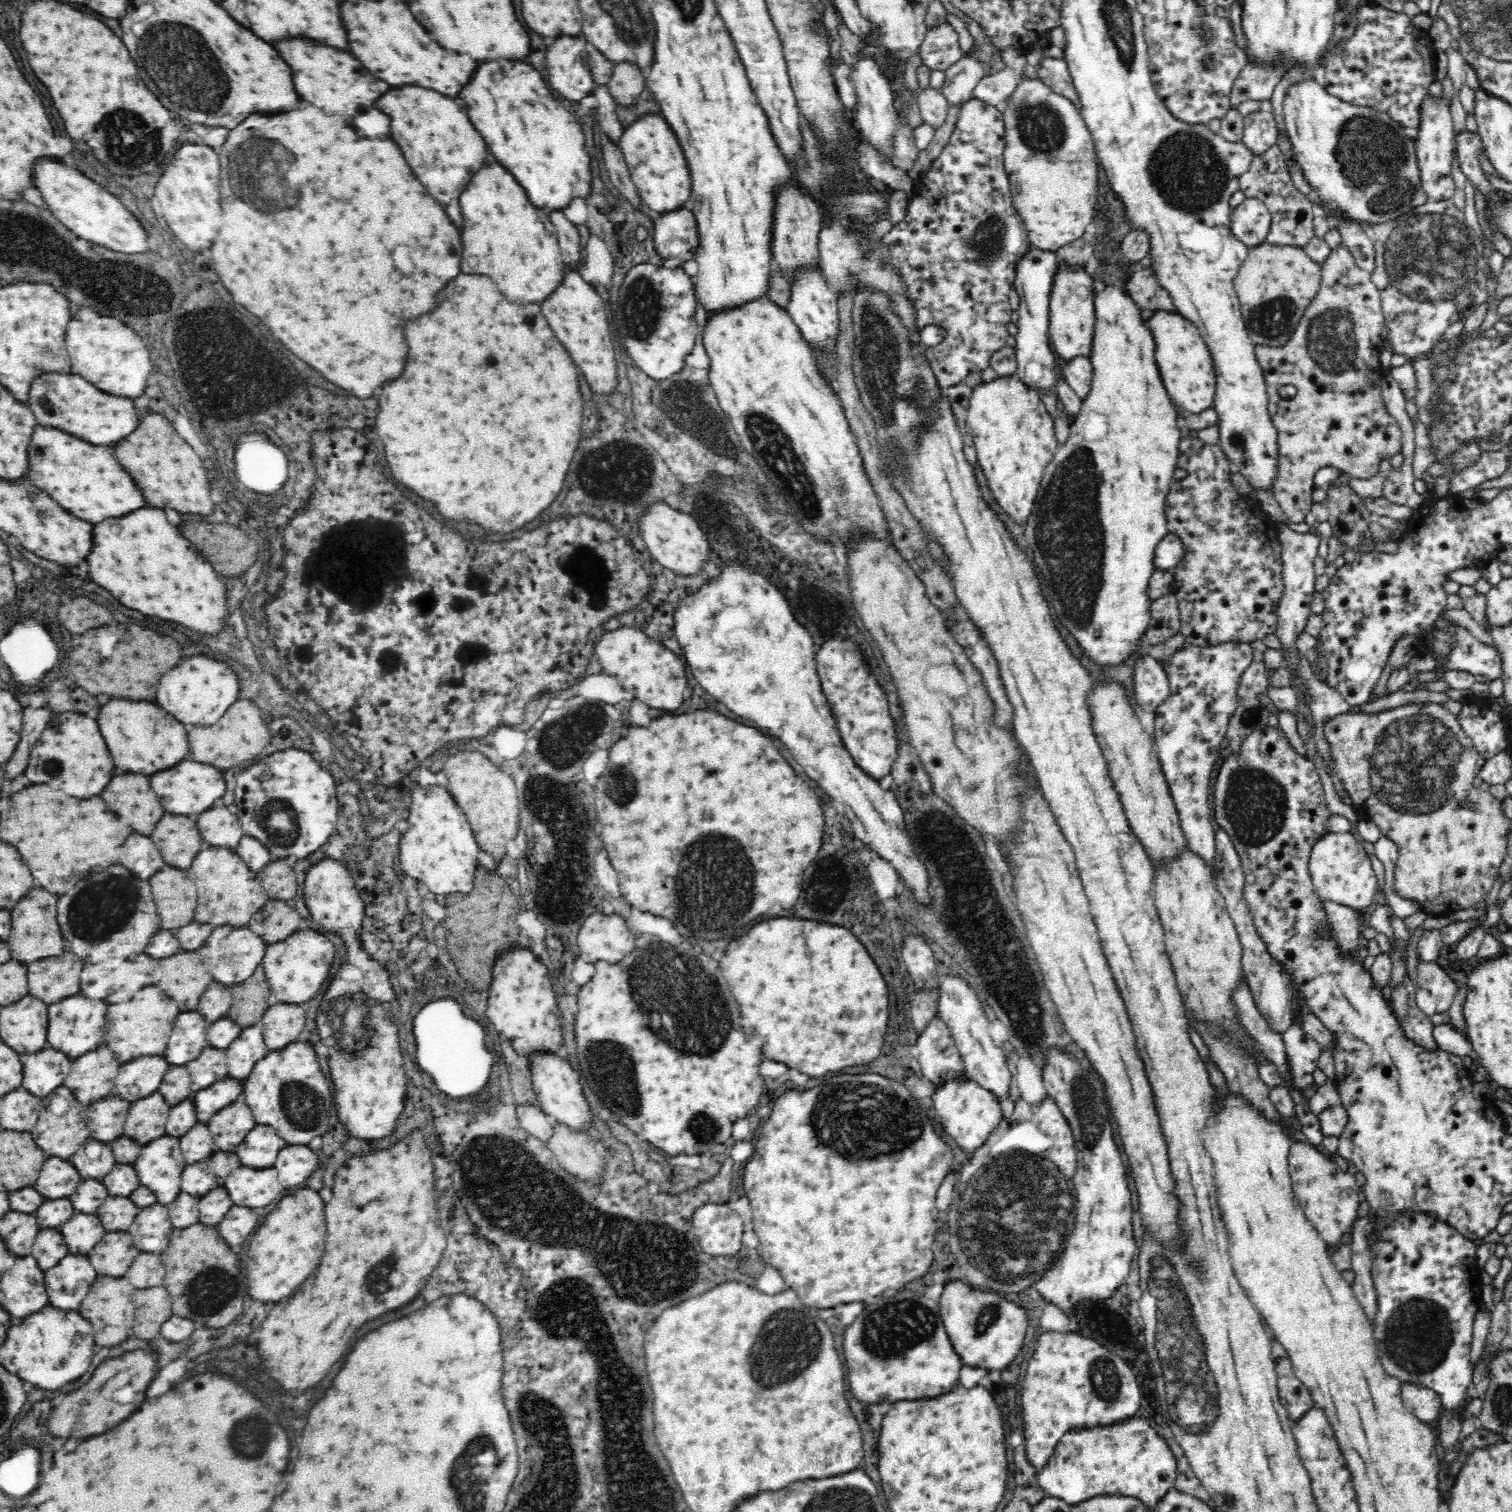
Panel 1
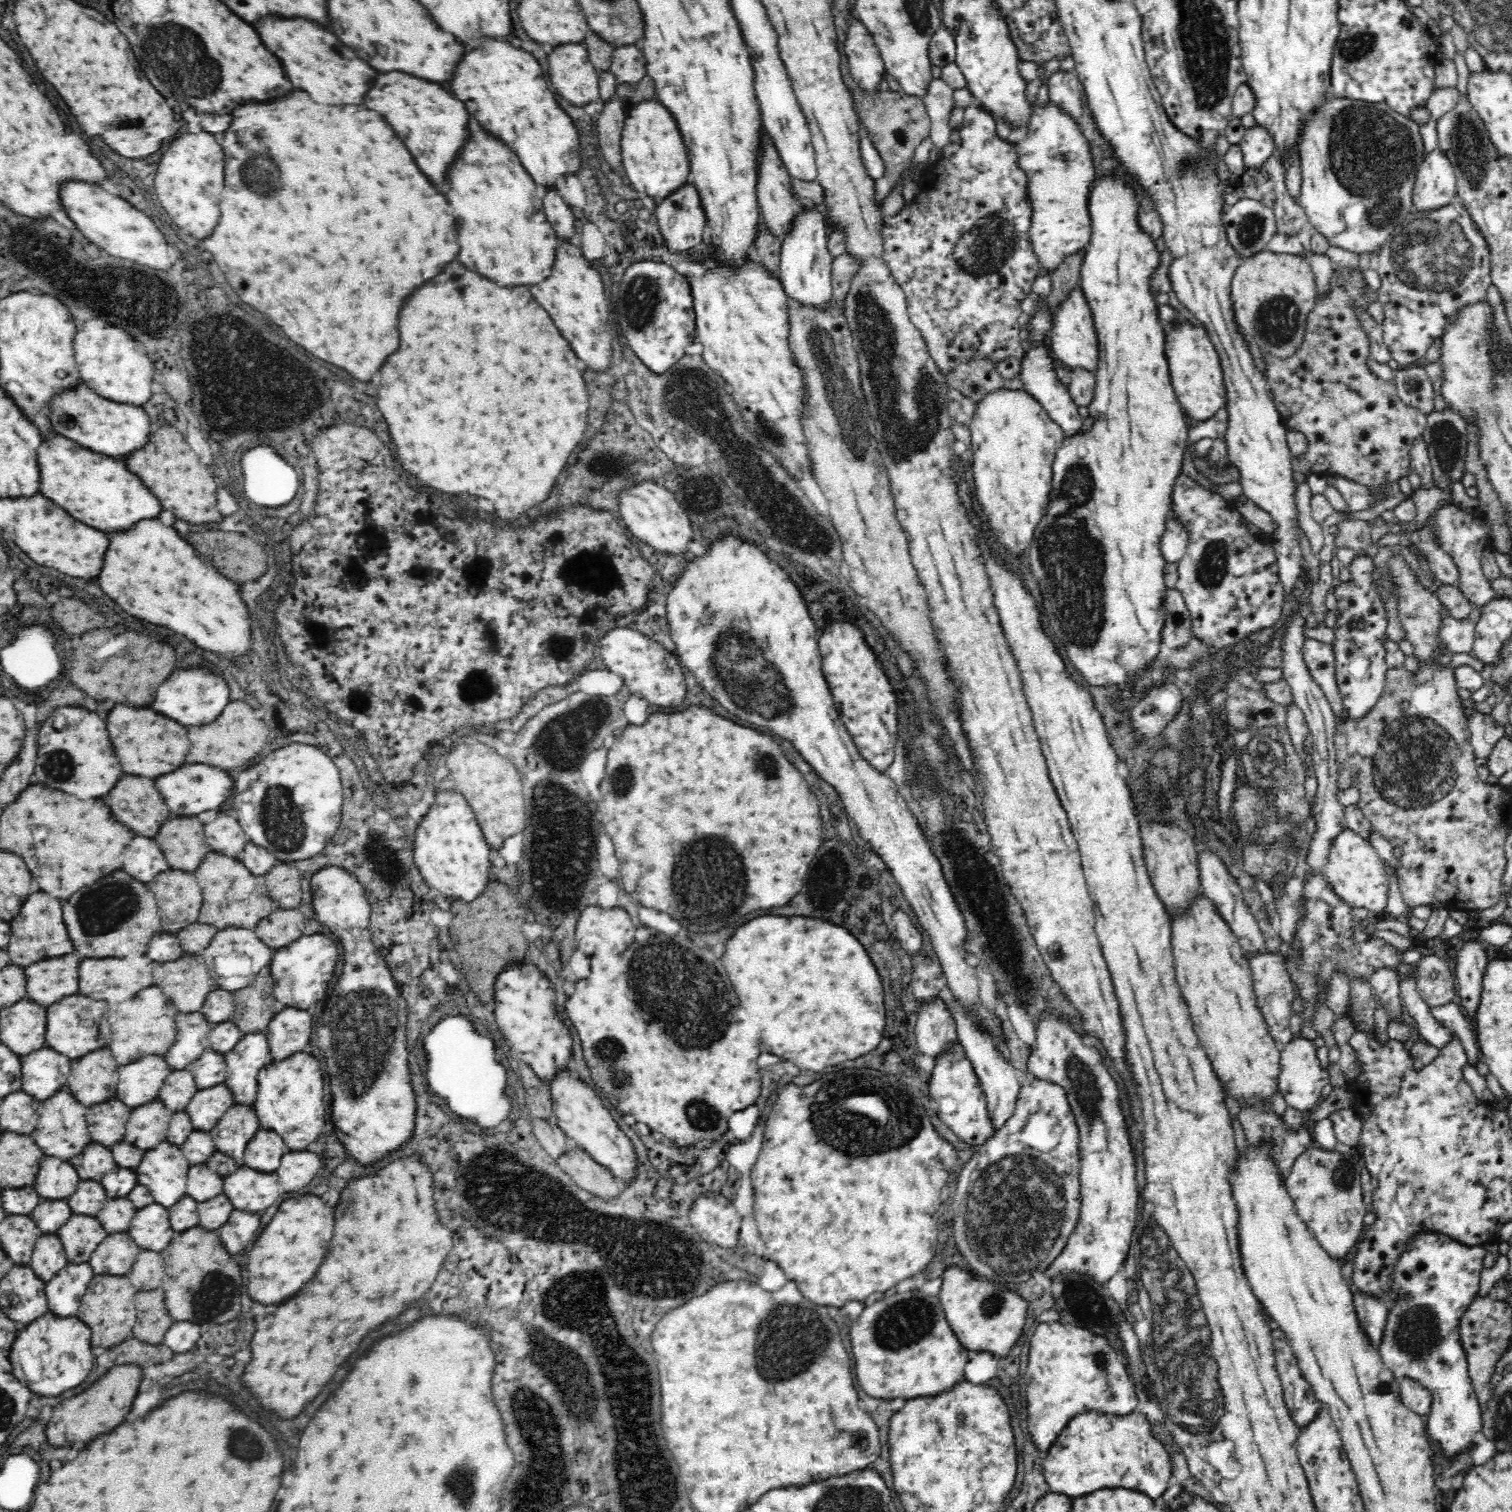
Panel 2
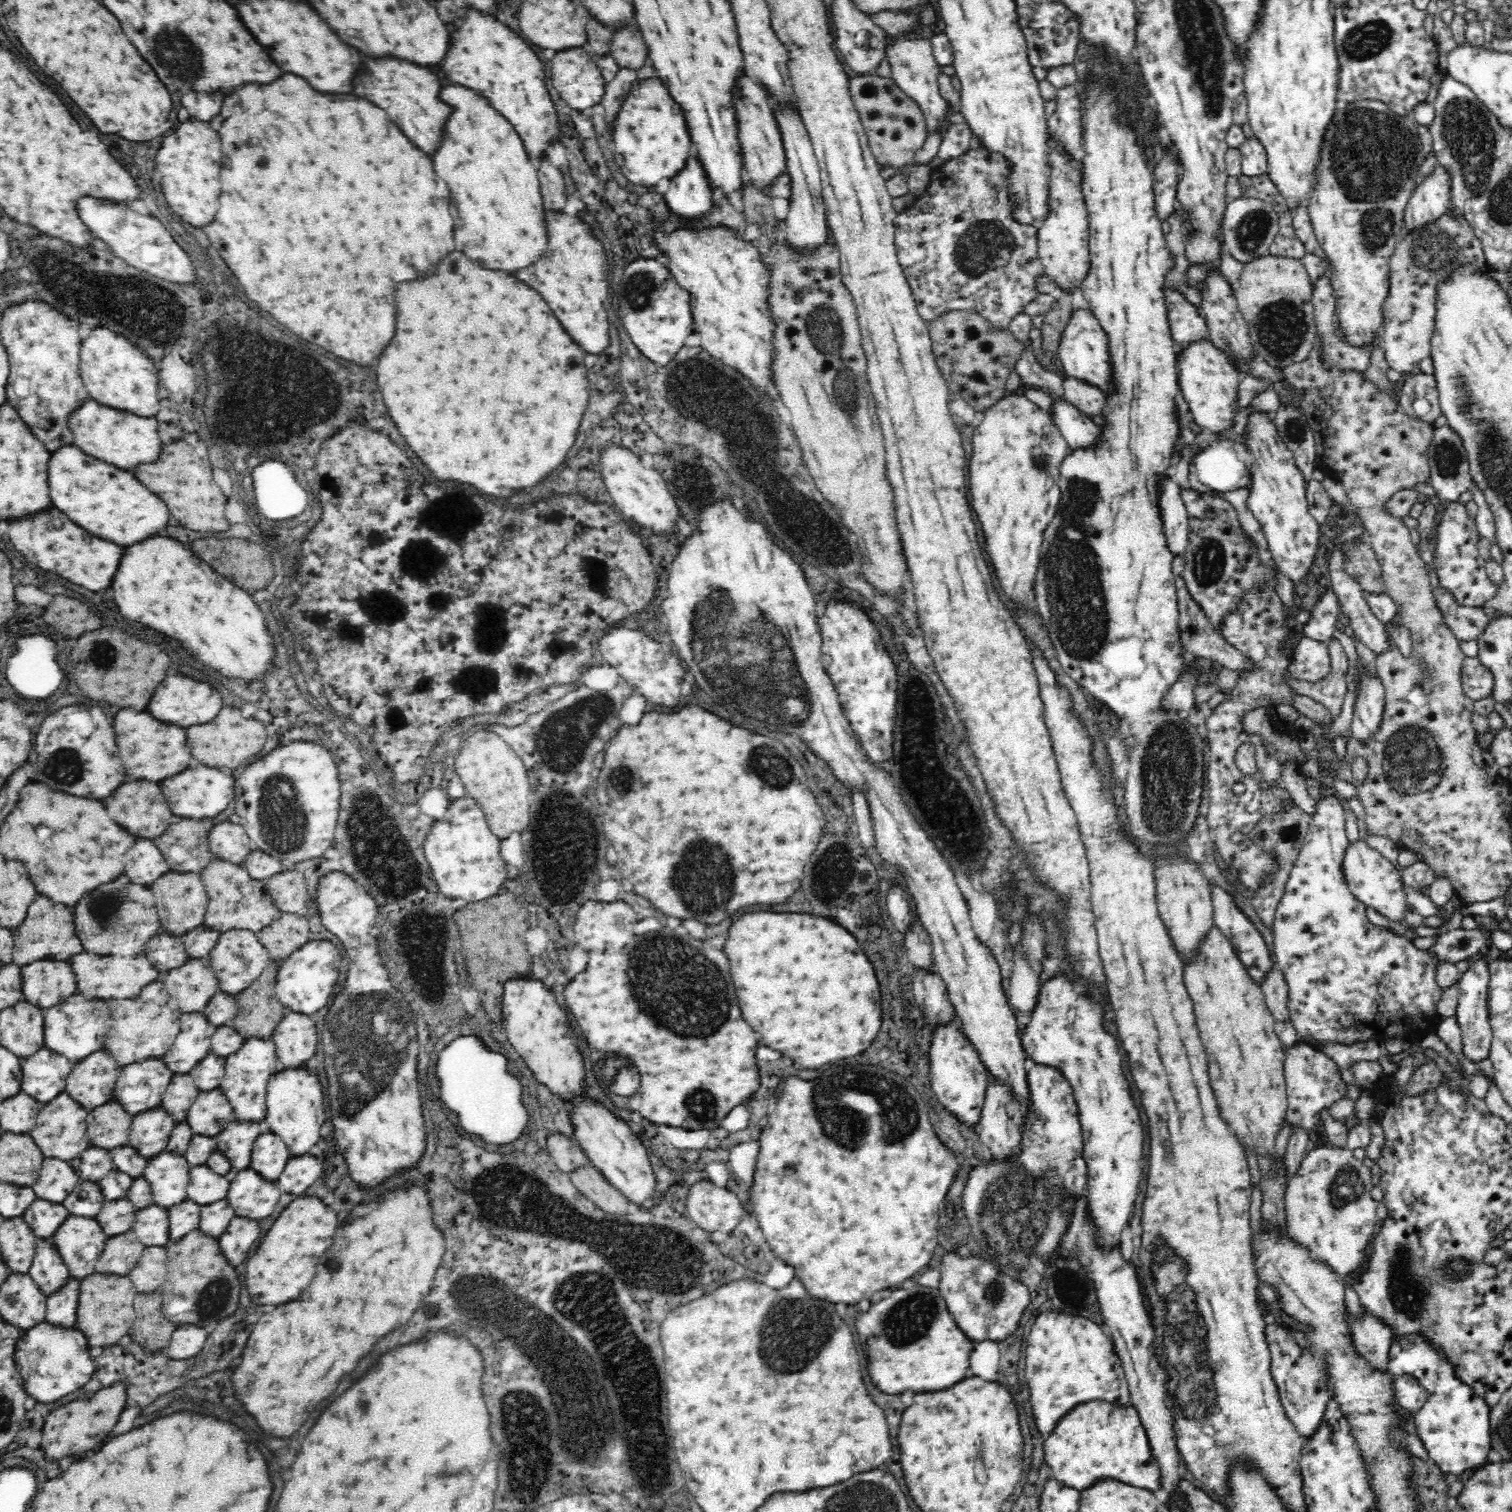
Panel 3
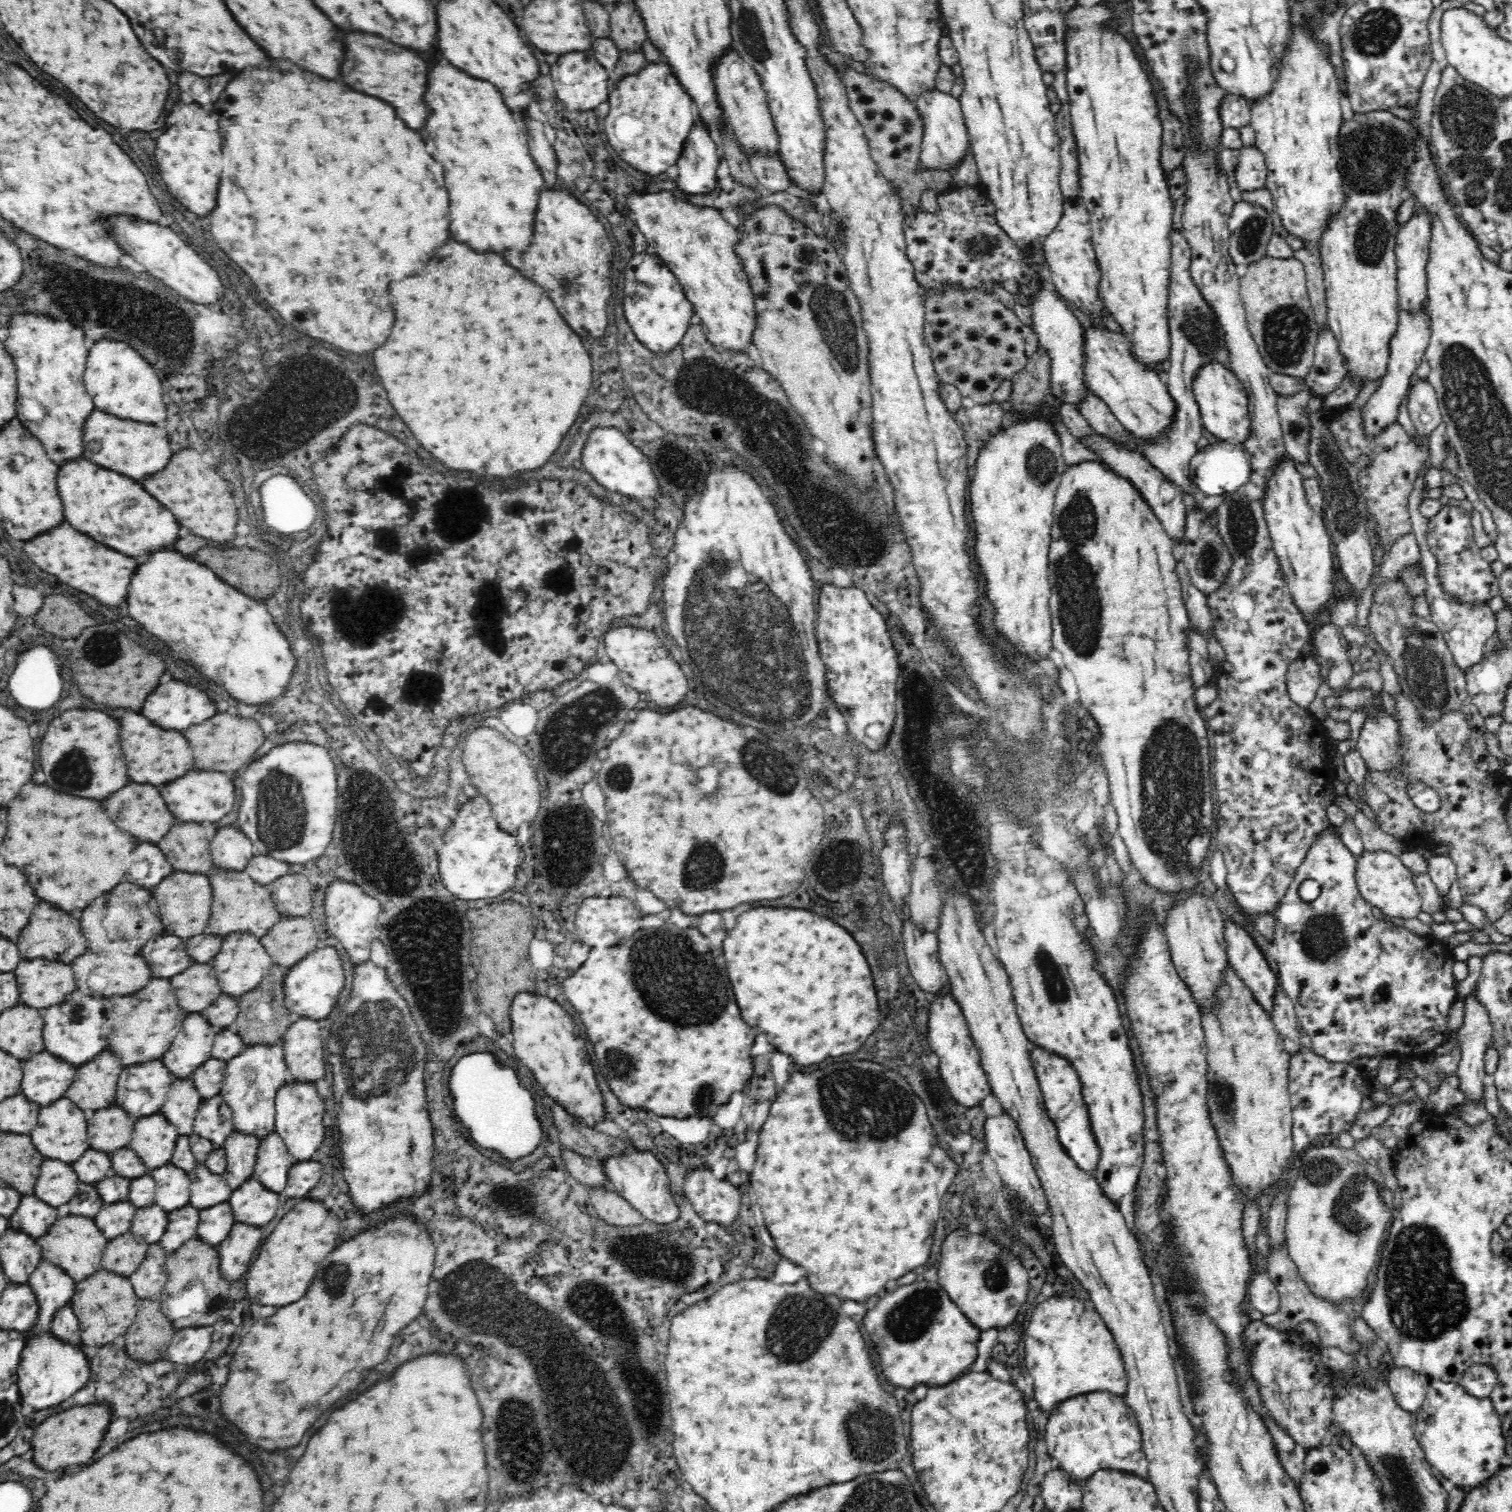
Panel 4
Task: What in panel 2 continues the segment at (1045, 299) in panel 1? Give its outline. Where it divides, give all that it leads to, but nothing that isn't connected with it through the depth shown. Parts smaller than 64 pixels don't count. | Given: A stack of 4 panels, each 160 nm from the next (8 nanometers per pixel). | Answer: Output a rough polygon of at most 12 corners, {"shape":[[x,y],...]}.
{"shape":[[1044,303],[1030,318],[1032,342],[1021,362],[1023,390],[1044,407],[1066,438],[1083,432],[1067,386],[1054,373],[1047,335],[1053,318]]}

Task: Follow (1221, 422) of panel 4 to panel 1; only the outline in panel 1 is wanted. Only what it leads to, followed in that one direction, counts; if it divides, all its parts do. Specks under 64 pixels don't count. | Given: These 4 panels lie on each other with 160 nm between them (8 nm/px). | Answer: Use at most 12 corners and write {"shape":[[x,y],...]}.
{"shape":[[1156,312],[1164,386],[1192,415],[1213,408],[1217,375],[1197,326]]}

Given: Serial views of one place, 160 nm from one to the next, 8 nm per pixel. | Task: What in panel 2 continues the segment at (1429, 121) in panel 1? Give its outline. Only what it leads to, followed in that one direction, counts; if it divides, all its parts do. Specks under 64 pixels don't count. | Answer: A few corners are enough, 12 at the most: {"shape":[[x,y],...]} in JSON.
{"shape":[[1439,149],[1417,166],[1412,189],[1416,212],[1456,200],[1457,175]]}

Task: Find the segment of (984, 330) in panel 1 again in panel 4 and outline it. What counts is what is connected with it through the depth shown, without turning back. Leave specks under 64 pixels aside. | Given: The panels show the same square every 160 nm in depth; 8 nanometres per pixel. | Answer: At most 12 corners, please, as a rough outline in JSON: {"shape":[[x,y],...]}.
{"shape":[[984,188],[905,216],[922,292],[944,283],[1021,299],[1042,270],[996,224]]}

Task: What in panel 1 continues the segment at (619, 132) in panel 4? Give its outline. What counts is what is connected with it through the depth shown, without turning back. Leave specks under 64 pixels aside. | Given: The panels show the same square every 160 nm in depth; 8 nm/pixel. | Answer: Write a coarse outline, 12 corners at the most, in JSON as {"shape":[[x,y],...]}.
{"shape":[[661,114],[618,141],[638,194],[662,214],[685,204],[689,166]]}

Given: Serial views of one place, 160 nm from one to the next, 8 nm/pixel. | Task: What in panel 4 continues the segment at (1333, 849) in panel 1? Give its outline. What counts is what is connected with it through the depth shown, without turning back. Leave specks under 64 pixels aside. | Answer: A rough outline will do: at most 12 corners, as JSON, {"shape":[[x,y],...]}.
{"shape":[[1390,852],[1358,857],[1358,889],[1393,921],[1417,918],[1415,873]]}

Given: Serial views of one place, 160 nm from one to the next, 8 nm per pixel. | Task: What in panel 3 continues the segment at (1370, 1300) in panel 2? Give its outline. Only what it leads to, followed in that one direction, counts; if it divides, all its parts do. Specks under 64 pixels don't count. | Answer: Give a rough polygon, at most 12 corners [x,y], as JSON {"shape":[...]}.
{"shape":[[1367,1312],[1351,1324],[1352,1350],[1389,1372],[1392,1333]]}

